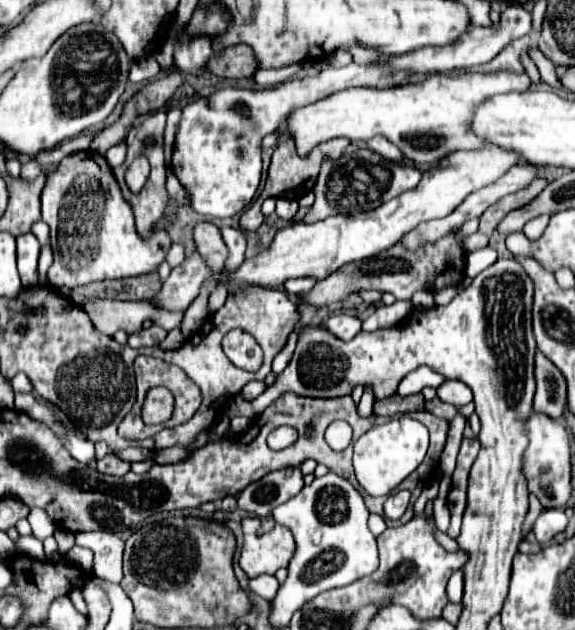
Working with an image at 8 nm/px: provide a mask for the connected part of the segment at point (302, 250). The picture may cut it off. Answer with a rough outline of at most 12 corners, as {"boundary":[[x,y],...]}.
{"boundary":[[486,145],[378,209],[292,223],[232,275],[280,287],[374,257],[448,217],[520,153]]}

